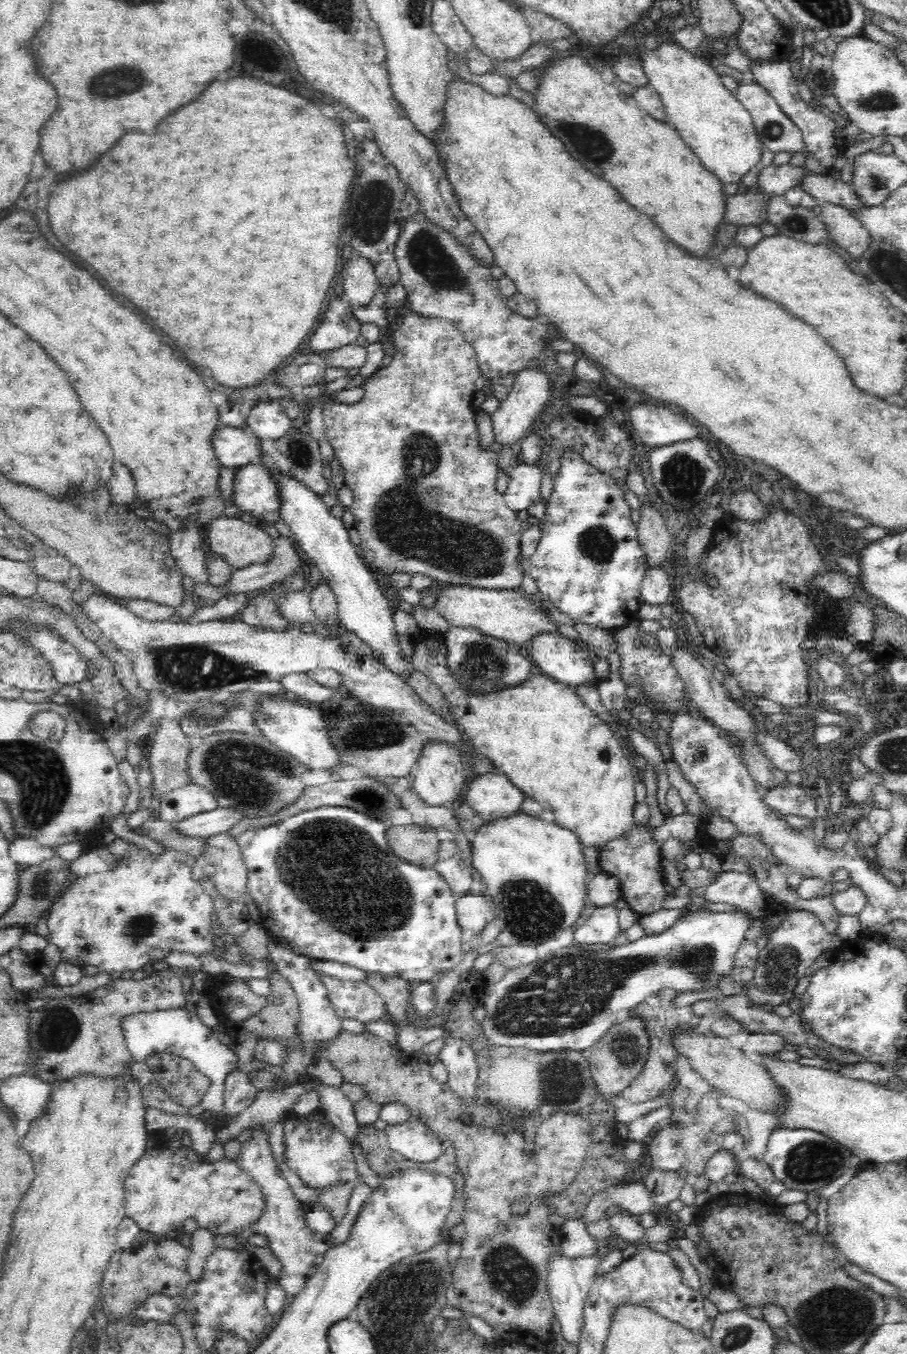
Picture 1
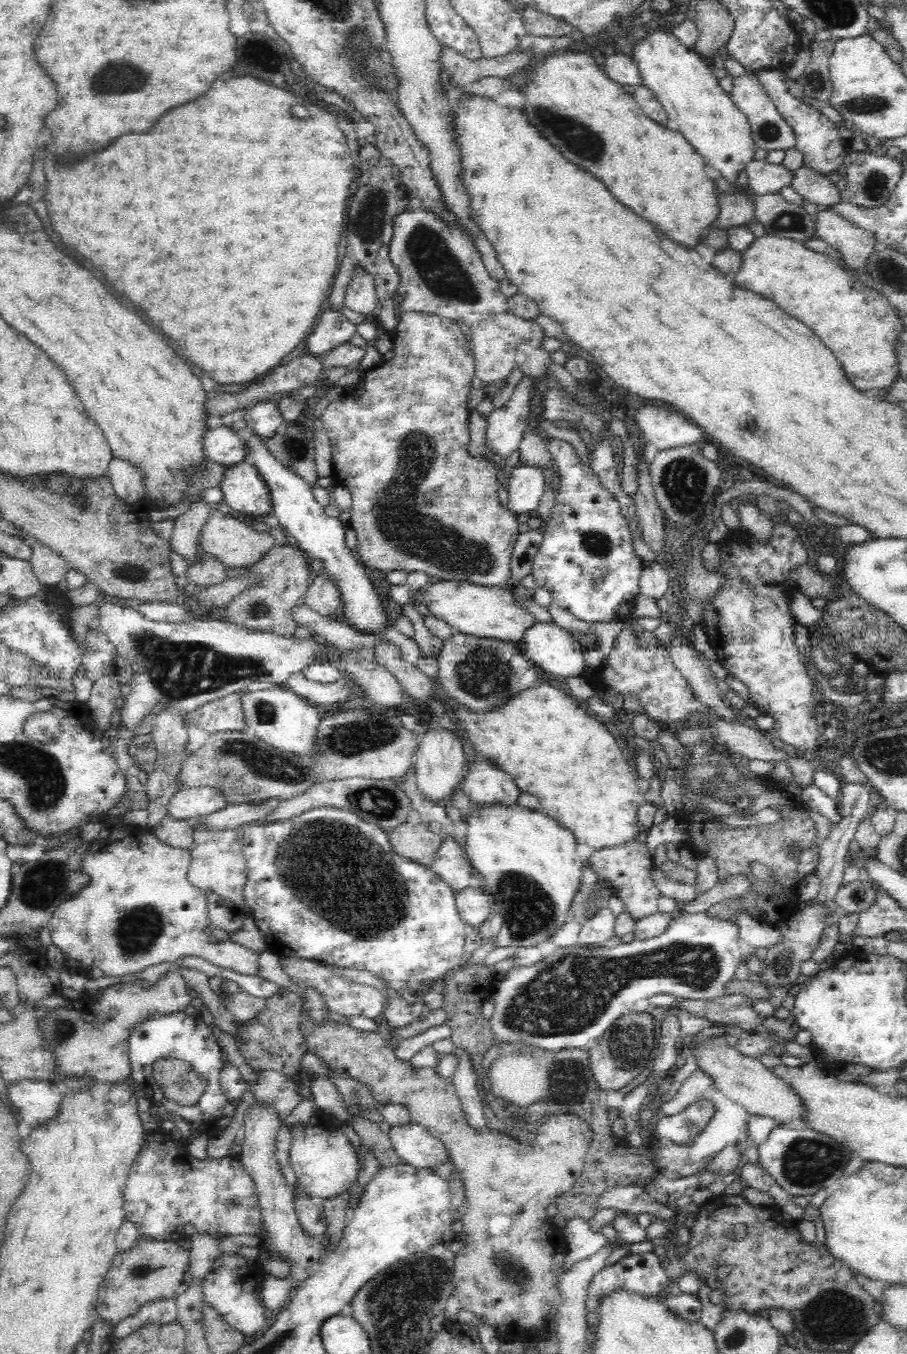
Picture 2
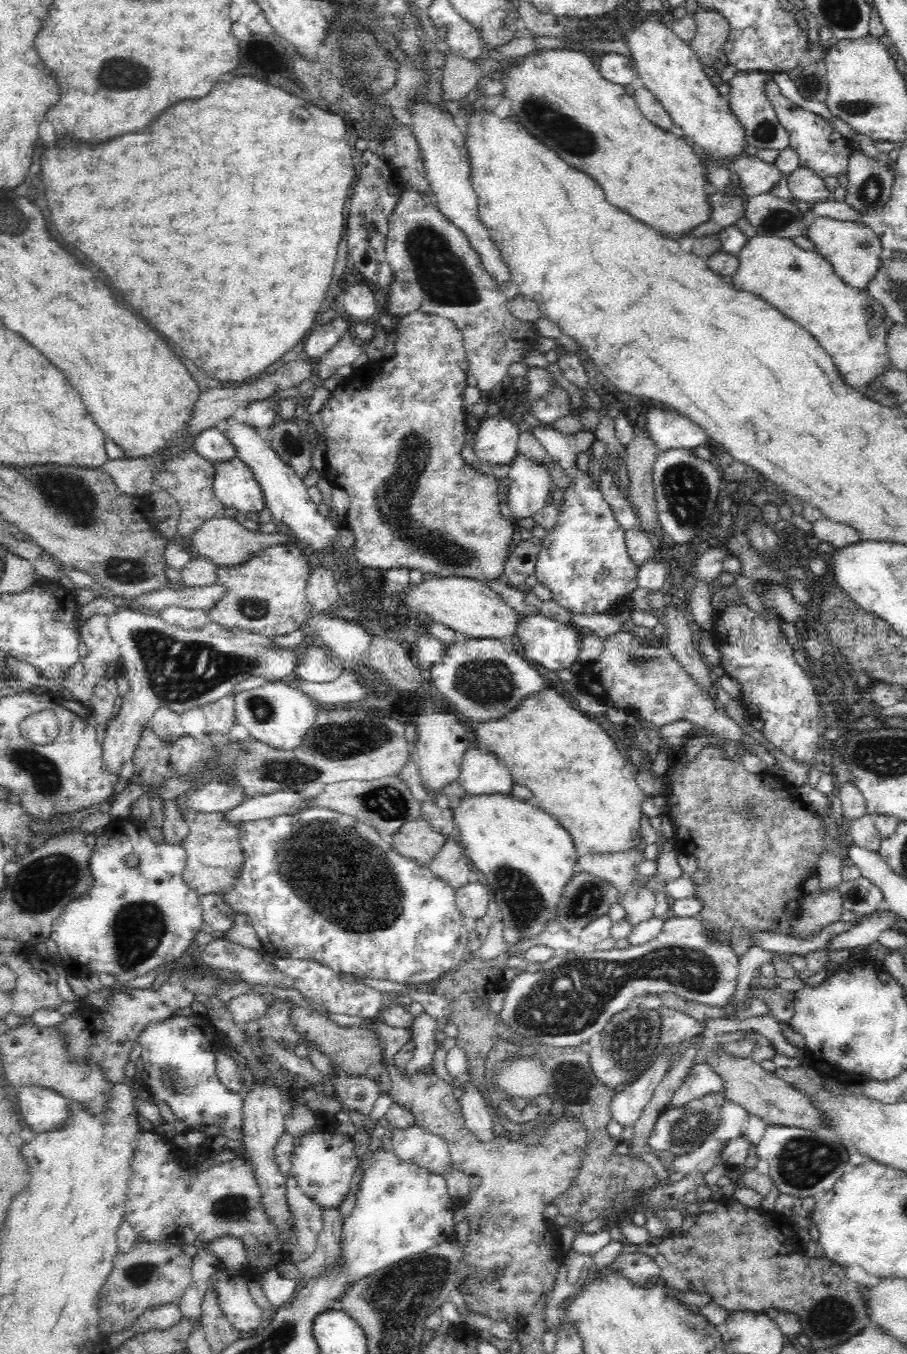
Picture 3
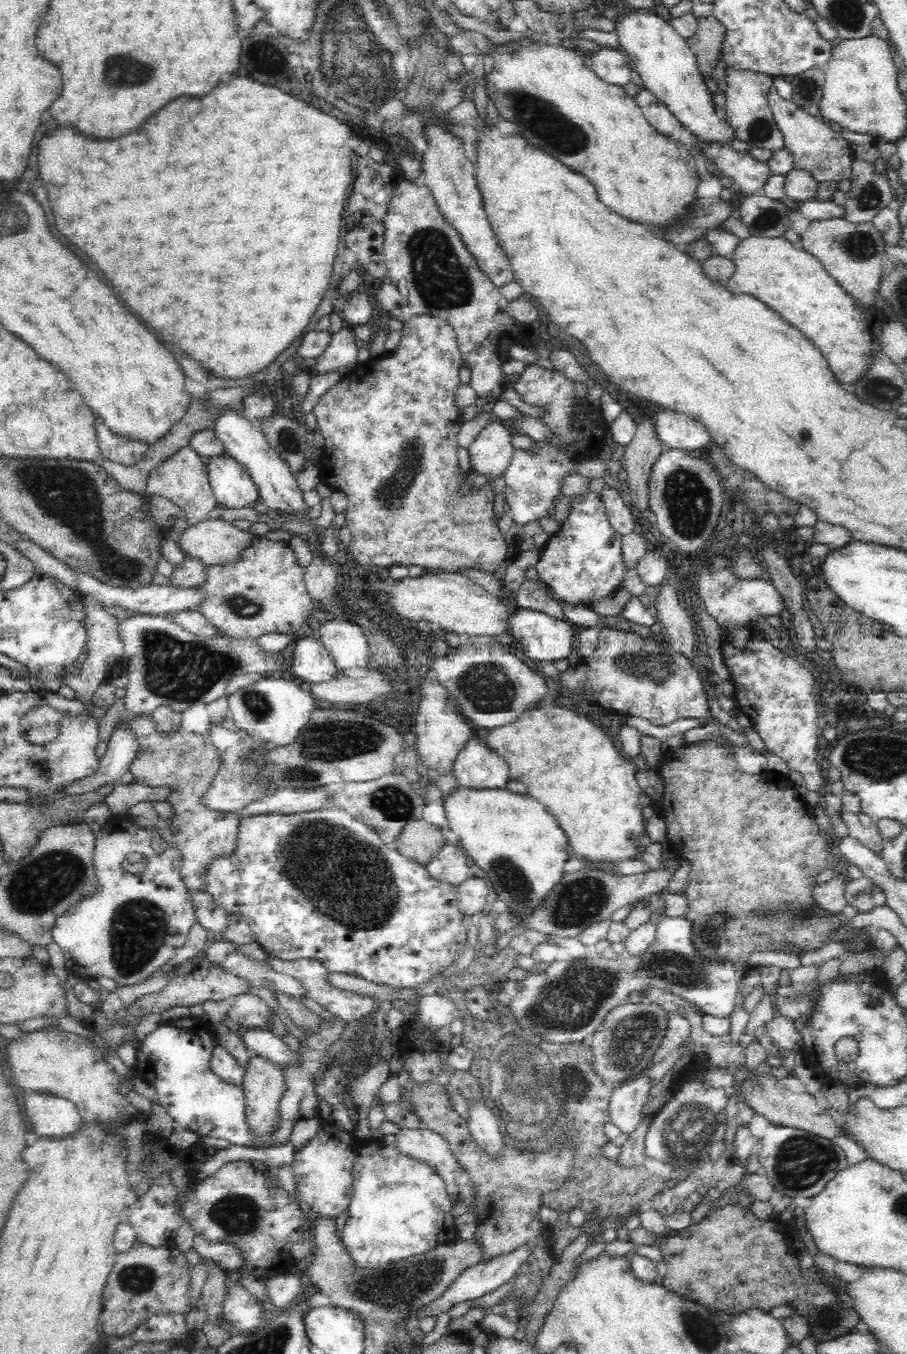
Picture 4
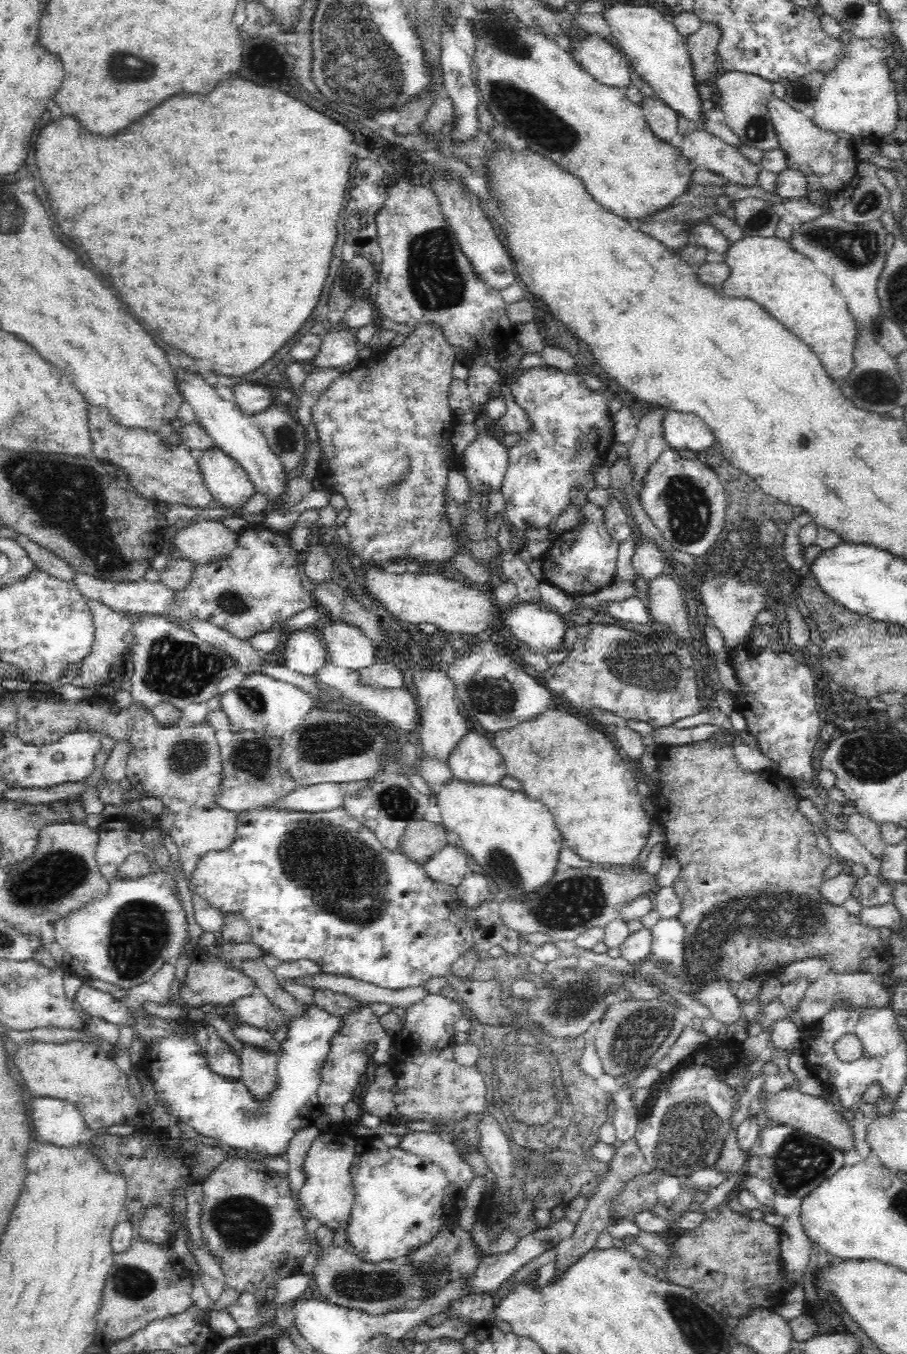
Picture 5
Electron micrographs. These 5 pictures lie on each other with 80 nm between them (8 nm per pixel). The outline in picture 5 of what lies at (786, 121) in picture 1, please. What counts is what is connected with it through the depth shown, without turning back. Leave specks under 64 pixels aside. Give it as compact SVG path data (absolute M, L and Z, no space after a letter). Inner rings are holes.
M726 71L718 80L712 81L720 92L720 107L725 115L724 122L744 146L765 151L780 146L768 110L769 98L773 94L772 83L757 74L738 71Z

